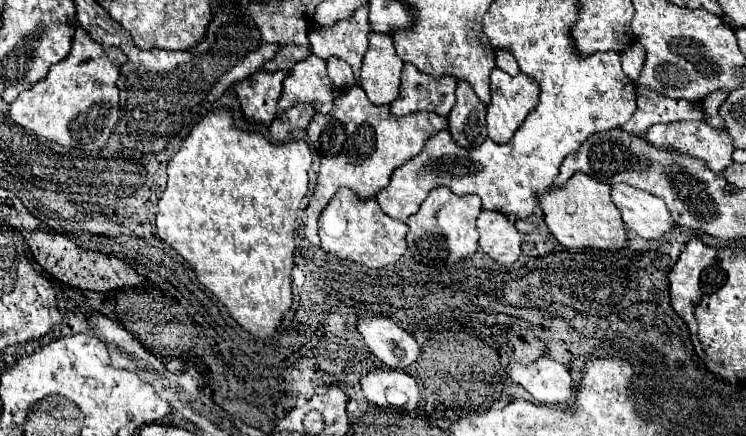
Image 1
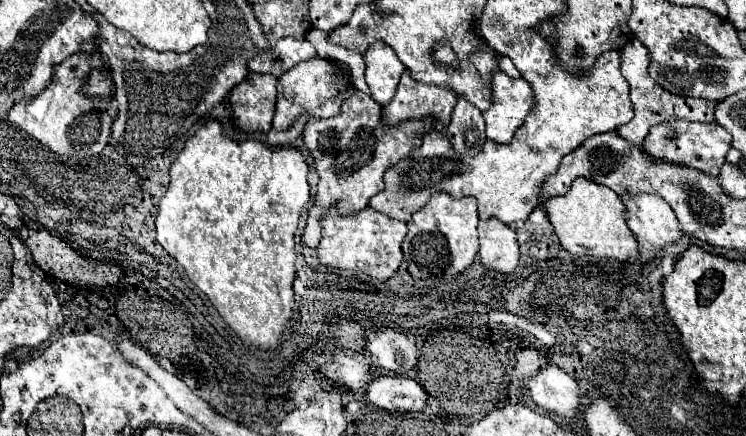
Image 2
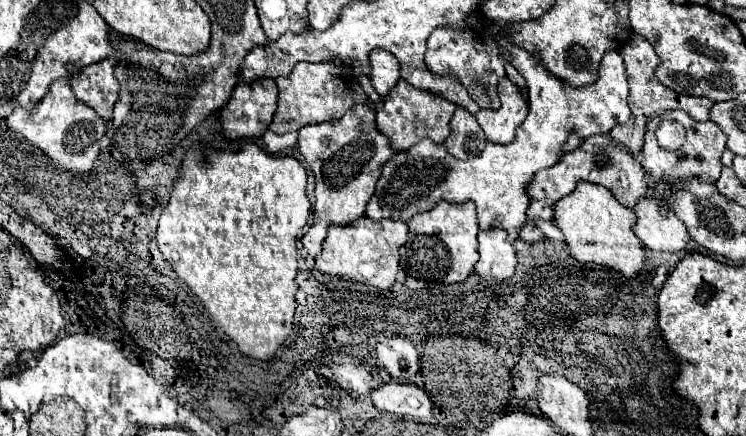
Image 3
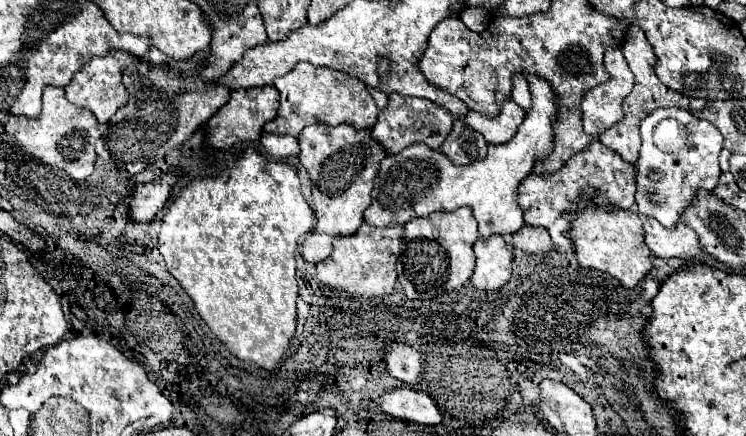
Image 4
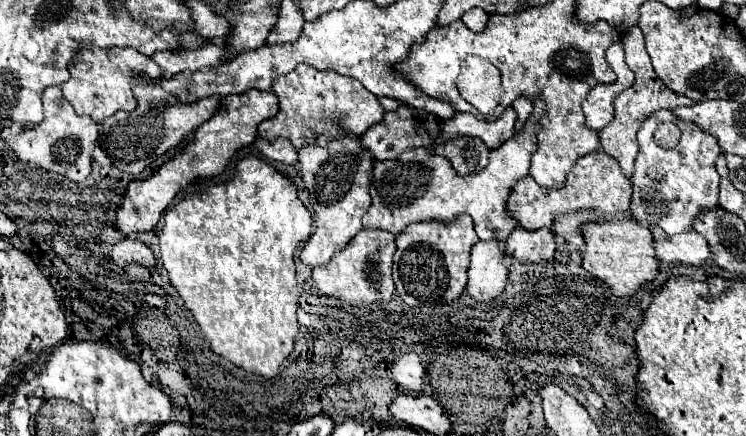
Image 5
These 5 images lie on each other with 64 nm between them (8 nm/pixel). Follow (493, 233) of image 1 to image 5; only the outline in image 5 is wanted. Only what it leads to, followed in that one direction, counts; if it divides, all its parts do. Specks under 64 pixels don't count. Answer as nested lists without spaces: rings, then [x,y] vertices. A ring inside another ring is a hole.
[[[488,240],[474,244],[466,286],[470,296],[488,302],[504,290],[506,280],[508,280],[508,256],[504,252],[504,242]]]

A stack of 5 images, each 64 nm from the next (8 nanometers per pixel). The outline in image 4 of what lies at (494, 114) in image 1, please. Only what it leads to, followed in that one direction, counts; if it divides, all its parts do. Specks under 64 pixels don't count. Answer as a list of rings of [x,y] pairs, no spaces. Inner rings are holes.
[[[510,98],[502,104],[502,110],[498,116],[488,118],[478,112],[468,112],[466,114],[466,124],[468,128],[480,132],[488,144],[506,144],[514,138],[516,128],[522,124],[526,112]]]

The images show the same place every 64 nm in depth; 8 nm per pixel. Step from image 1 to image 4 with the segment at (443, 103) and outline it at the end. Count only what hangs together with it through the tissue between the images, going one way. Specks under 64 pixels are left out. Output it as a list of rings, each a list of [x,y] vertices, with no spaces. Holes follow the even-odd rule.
[[[396,92],[388,94],[388,106],[380,110],[378,120],[372,128],[372,136],[386,148],[388,154],[398,154],[404,148],[408,148],[414,142],[424,142],[430,148],[438,150],[446,136],[450,134],[454,116],[442,108],[440,104],[434,104],[426,98],[412,98],[412,96],[400,96]]]

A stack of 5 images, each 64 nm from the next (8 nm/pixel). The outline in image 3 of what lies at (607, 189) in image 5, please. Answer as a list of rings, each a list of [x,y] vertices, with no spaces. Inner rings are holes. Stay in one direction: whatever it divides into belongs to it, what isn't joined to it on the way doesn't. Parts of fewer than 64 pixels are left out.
[[[608,134],[590,136],[574,152],[566,152],[566,156],[556,164],[556,168],[536,172],[536,178],[528,188],[528,194],[530,194],[528,218],[540,216],[544,220],[552,220],[554,202],[560,200],[562,196],[570,194],[576,188],[578,180],[606,186],[628,208],[632,208],[636,204],[636,200],[642,194],[646,194],[646,190],[648,190],[648,182],[646,182],[648,172],[642,168],[640,160],[634,154],[630,154],[620,142],[614,142],[614,138]]]

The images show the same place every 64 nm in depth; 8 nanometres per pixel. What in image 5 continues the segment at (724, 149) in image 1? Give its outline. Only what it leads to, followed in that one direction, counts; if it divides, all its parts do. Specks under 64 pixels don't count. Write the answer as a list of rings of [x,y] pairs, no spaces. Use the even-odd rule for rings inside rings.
[[[658,110],[648,116],[638,130],[640,152],[636,156],[636,170],[632,174],[632,216],[644,224],[658,224],[668,234],[680,234],[692,228],[692,220],[700,208],[714,208],[718,206],[718,182],[720,176],[716,172],[716,158],[722,154],[716,136],[702,130],[688,120],[682,120],[672,114],[672,110]],[[670,120],[678,124],[682,130],[682,138],[676,148],[666,150],[656,146],[654,130],[660,122]]]

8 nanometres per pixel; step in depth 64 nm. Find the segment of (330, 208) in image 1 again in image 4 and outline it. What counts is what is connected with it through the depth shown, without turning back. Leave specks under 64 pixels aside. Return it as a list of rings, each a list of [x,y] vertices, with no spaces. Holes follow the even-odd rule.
[[[362,224],[350,236],[334,236],[330,258],[316,264],[316,276],[322,284],[322,292],[339,290],[349,292],[350,298],[376,298],[394,292],[397,271],[396,260],[404,244],[404,226],[390,224],[386,228]]]

